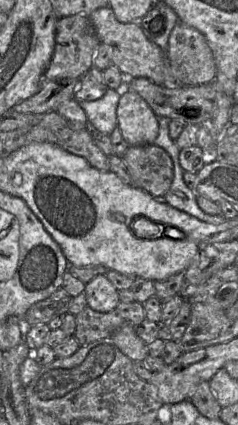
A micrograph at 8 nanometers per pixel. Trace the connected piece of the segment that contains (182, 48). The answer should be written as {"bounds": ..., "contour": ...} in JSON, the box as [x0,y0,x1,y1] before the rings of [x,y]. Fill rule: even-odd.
{"bounds":[167,20,216,86],"contour":[[[180,20],[171,31],[167,59],[172,76],[181,83],[181,86],[198,86],[212,82],[216,78],[214,56],[205,36]]]}

